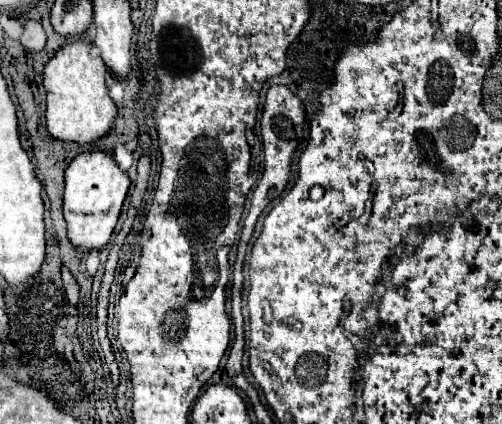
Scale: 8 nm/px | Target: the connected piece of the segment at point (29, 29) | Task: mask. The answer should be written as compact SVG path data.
M28 19L24 23L24 33L20 37L22 45L32 51L32 53L38 53L44 49L46 45L46 35L44 35L44 29L42 29L42 23L40 21L34 21L34 19Z

